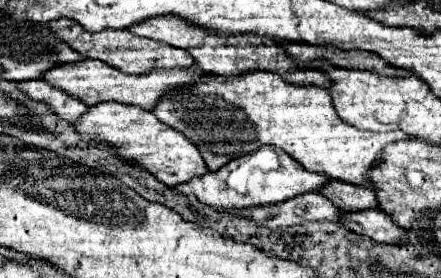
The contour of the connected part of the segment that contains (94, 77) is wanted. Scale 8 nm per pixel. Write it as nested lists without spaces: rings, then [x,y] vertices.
[[[83,59],[77,63],[69,63],[69,65],[55,65],[49,71],[45,71],[41,79],[47,81],[51,87],[61,89],[67,95],[83,101],[85,105],[97,105],[107,99],[107,101],[135,105],[145,111],[151,111],[155,101],[163,93],[167,93],[167,89],[175,89],[185,83],[195,83],[203,75],[205,73],[201,73],[199,69],[161,69],[161,71],[151,71],[145,75],[125,75],[125,73],[119,73],[119,69],[111,69],[109,65],[103,65],[101,61]]]

